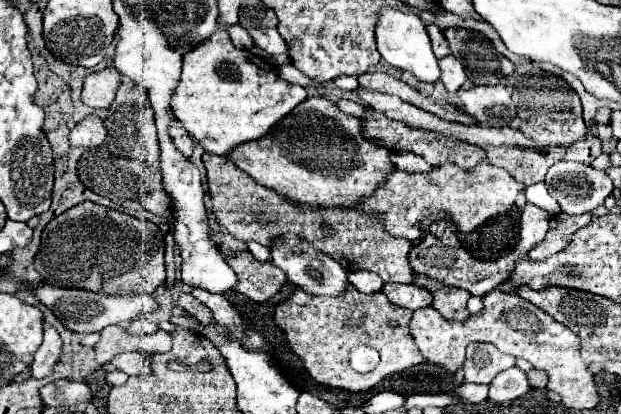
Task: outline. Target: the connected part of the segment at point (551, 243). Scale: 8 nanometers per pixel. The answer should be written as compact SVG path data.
M567 213L553 215L551 223L549 223L549 231L547 231L543 243L535 245L529 251L529 257L531 259L547 259L547 257L563 251L567 247L567 243L571 241L571 235L577 229L585 227L587 223L591 223L589 213L585 213L585 215L567 215Z

